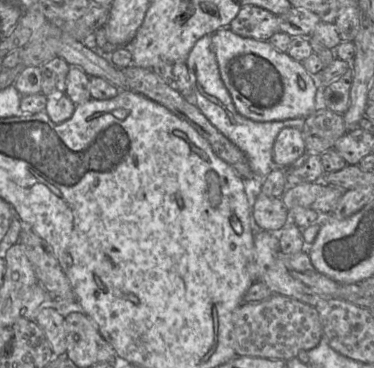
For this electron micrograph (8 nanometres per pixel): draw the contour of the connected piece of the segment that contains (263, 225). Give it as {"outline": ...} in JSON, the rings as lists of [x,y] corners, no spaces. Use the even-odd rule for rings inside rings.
{"outline":[[[260,194],[252,212],[257,226],[265,231],[280,231],[288,222],[289,210],[281,198]]]}

